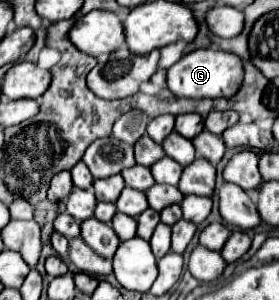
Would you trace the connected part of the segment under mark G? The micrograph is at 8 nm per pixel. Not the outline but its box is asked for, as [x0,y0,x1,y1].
[168,48,244,98]

